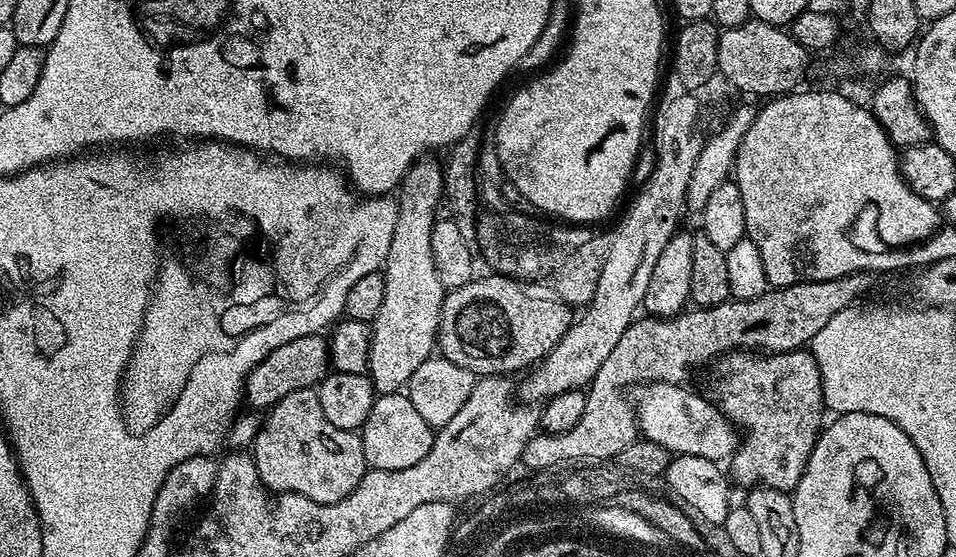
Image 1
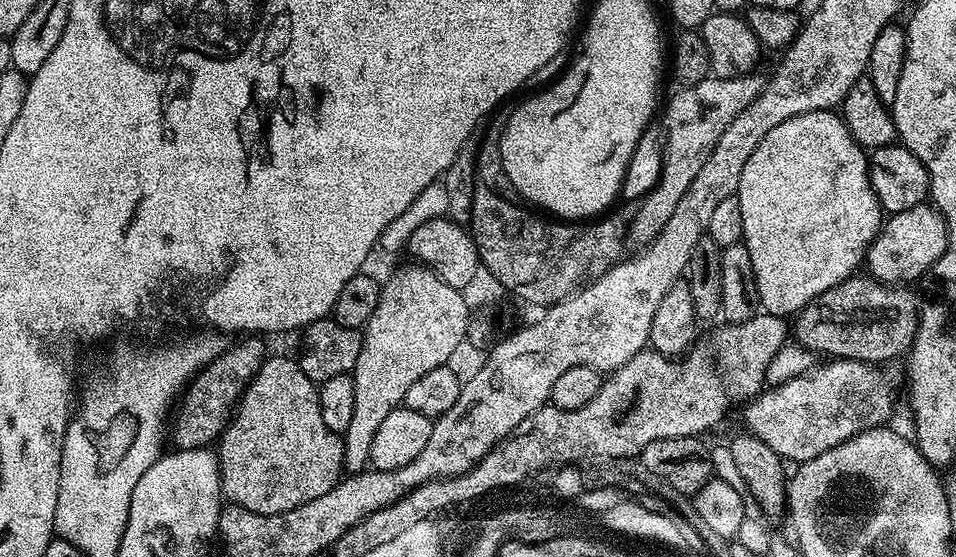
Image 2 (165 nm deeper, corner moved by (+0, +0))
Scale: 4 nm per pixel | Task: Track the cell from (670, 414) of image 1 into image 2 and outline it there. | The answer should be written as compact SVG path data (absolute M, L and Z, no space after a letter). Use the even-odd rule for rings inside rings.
M833 359L831 362L820 362L800 376L790 378L790 382L782 382L769 387L747 405L744 420L747 431L753 432L770 450L784 457L785 461L803 462L818 458L818 454L826 454L834 446L846 442L859 432L868 428L878 428L889 423L888 415L892 412L892 388L884 381L879 367L865 364L863 360Z

